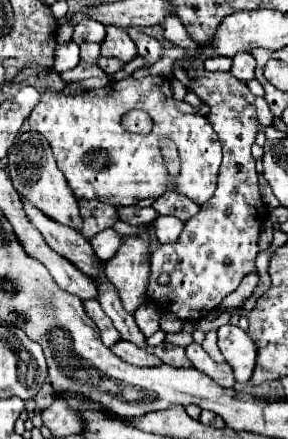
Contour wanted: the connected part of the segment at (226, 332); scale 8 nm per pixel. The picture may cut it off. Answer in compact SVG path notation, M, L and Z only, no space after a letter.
M224 324L218 328L218 346L234 370L236 382L248 382L256 364L256 342L240 326Z

